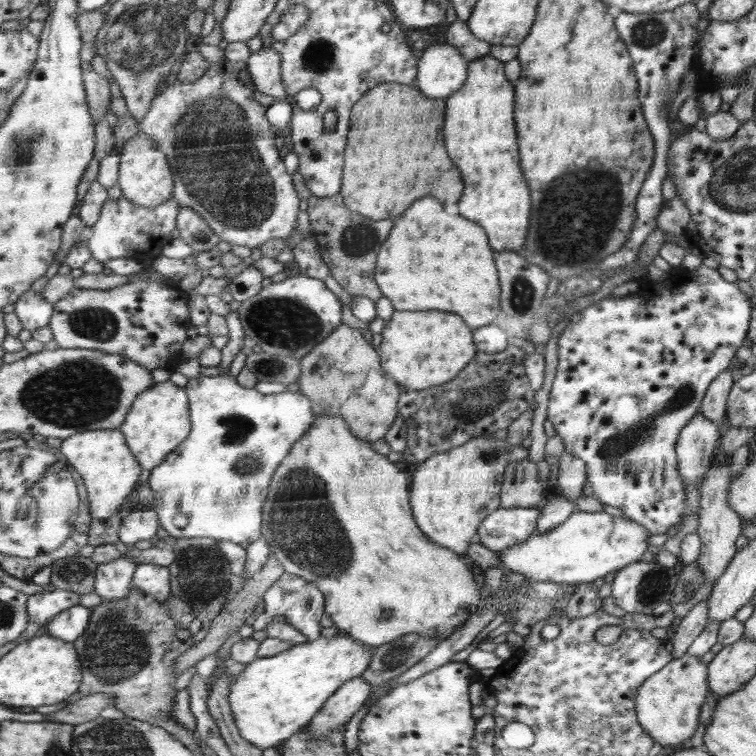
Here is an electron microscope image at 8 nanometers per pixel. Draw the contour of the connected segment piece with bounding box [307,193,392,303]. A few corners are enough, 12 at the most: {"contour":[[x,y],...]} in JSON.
{"contour":[[312,195],[311,230],[339,286],[374,303],[392,220]]}

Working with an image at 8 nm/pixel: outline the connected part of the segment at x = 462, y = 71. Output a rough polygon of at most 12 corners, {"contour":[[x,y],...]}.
{"contour":[[454,45],[422,51],[415,84],[445,100],[468,80],[471,64]]}

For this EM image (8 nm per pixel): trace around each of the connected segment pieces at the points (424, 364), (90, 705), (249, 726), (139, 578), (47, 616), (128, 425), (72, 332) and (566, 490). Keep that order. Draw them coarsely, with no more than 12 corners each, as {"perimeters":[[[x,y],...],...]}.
{"perimeters":[[[395,311],[384,372],[412,391],[452,381],[479,352],[446,311]],[[100,692],[48,715],[54,723],[82,725],[114,706]],[[321,636],[256,657],[230,688],[263,752],[309,725],[373,649]],[[139,564],[133,584],[167,603],[172,569]],[[58,588],[32,595],[32,627],[80,605],[78,592]],[[155,383],[120,428],[145,469],[191,433],[185,388]],[[156,274],[75,288],[50,323],[62,348],[168,368],[188,340],[180,290]],[[570,453],[558,458],[557,488],[572,501],[583,495],[588,464]]]}

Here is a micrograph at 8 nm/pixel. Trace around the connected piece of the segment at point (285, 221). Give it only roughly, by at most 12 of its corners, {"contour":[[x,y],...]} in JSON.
{"contour":[[223,57],[154,99],[142,132],[178,204],[230,245],[291,250],[298,196]]}

